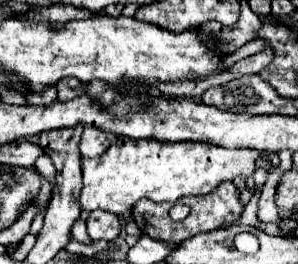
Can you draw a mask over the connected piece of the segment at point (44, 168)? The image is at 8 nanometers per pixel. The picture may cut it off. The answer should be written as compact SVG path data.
M44 154L40 156L35 165L36 169L42 176L46 176L52 184L54 184L54 176L56 176L56 168L54 168L54 164L52 164L52 160L50 156Z

